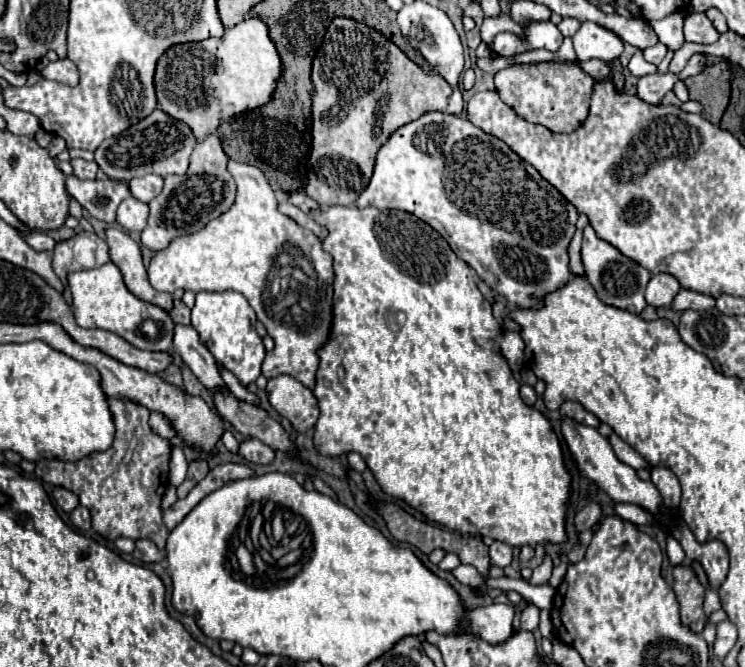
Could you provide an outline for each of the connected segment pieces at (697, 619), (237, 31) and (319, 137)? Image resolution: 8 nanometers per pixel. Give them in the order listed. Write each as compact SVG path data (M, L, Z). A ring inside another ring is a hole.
M679 564L673 568L675 578L675 594L681 604L681 620L697 634L703 632L707 624L707 616L703 612L703 600L705 600L705 588L699 582L695 570L691 564Z
M247 16L225 30L221 38L171 46L155 68L155 96L165 114L185 122L195 138L203 140L209 132L217 130L221 120L263 106L271 98L279 74L281 60L267 26L259 18Z
M337 16L331 20L323 36L323 42L317 50L317 56L313 60L311 82L313 82L313 124L311 124L313 146L307 158L307 174L305 174L307 182L301 190L313 200L317 200L319 206L333 204L351 206L369 184L375 154L385 144L385 140L399 126L417 120L425 112L431 110L443 112L451 96L451 86L435 70L425 72L375 28L369 28L367 24L345 16Z

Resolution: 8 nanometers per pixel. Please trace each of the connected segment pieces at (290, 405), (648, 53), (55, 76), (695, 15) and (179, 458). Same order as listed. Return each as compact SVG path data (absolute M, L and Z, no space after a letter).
M275 376L267 382L267 396L273 408L287 418L297 432L315 426L319 406L313 392L291 376Z
M655 44L655 46L647 48L643 54L645 54L645 60L647 60L647 62L659 66L661 60L665 58L665 54L667 54L667 46L665 46L665 44Z
M69 58L57 60L57 62L49 62L49 66L41 72L41 76L47 78L47 80L55 80L55 82L67 84L67 86L77 86L79 84L77 66Z
M689 12L685 18L685 40L699 44L713 44L719 32L713 28L705 12Z
M177 446L171 452L171 470L169 470L169 480L173 486L179 486L185 480L187 474L187 458L183 454L183 450Z

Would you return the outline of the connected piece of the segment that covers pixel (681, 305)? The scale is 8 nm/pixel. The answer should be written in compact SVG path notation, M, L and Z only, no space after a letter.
M683 290L673 300L671 308L674 310L707 310L707 308L713 308L715 306L715 298L713 296L707 296L707 294L701 294L701 292L695 292L695 290Z

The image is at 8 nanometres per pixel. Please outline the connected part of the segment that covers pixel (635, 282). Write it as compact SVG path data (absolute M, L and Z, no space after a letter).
M591 226L585 228L581 256L583 256L585 274L587 274L589 282L591 282L591 286L595 288L595 292L597 292L601 302L605 302L609 306L615 306L615 308L623 308L623 310L635 312L635 314L639 314L647 306L647 302L645 302L645 288L647 288L649 272L643 266L639 266L637 262L633 262L631 258L623 256L609 242L597 238L597 234L595 234L595 230Z

